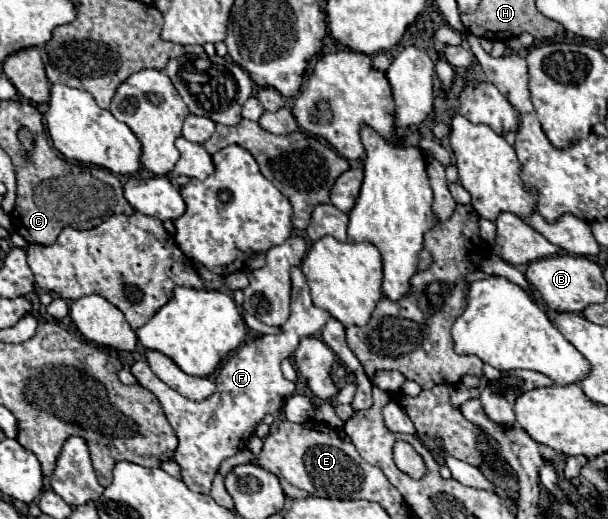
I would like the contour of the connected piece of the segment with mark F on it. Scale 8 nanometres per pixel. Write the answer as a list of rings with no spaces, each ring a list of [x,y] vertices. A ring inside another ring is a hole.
[[[291,268],[291,280],[293,280],[293,298],[291,298],[291,316],[281,326],[279,334],[263,334],[259,338],[253,338],[251,342],[237,348],[229,360],[215,372],[217,390],[201,400],[187,400],[173,388],[169,388],[163,380],[159,380],[147,362],[135,362],[131,366],[131,374],[137,378],[137,382],[151,390],[157,400],[161,402],[169,424],[173,426],[179,446],[175,450],[173,460],[181,468],[181,480],[191,488],[193,492],[209,494],[213,478],[219,470],[219,464],[227,460],[229,456],[235,456],[247,446],[247,440],[253,436],[255,426],[263,420],[265,414],[277,416],[281,406],[285,404],[285,398],[295,394],[295,384],[289,382],[281,372],[281,360],[291,358],[295,354],[295,348],[299,346],[301,338],[315,336],[321,332],[325,322],[329,320],[329,312],[325,308],[319,308],[311,300],[311,292],[305,280],[305,274],[301,268]]]

